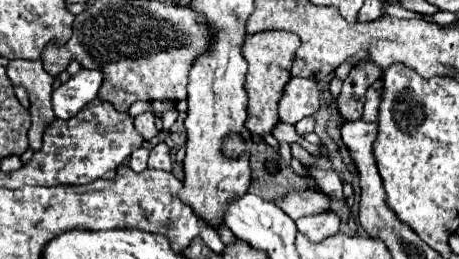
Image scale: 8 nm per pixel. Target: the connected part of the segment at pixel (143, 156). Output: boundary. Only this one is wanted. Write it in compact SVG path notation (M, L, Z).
M139 147L139 149L135 149L135 151L131 153L127 165L129 165L135 173L141 173L141 171L147 169L147 157L149 157L149 151L143 149L143 147Z

